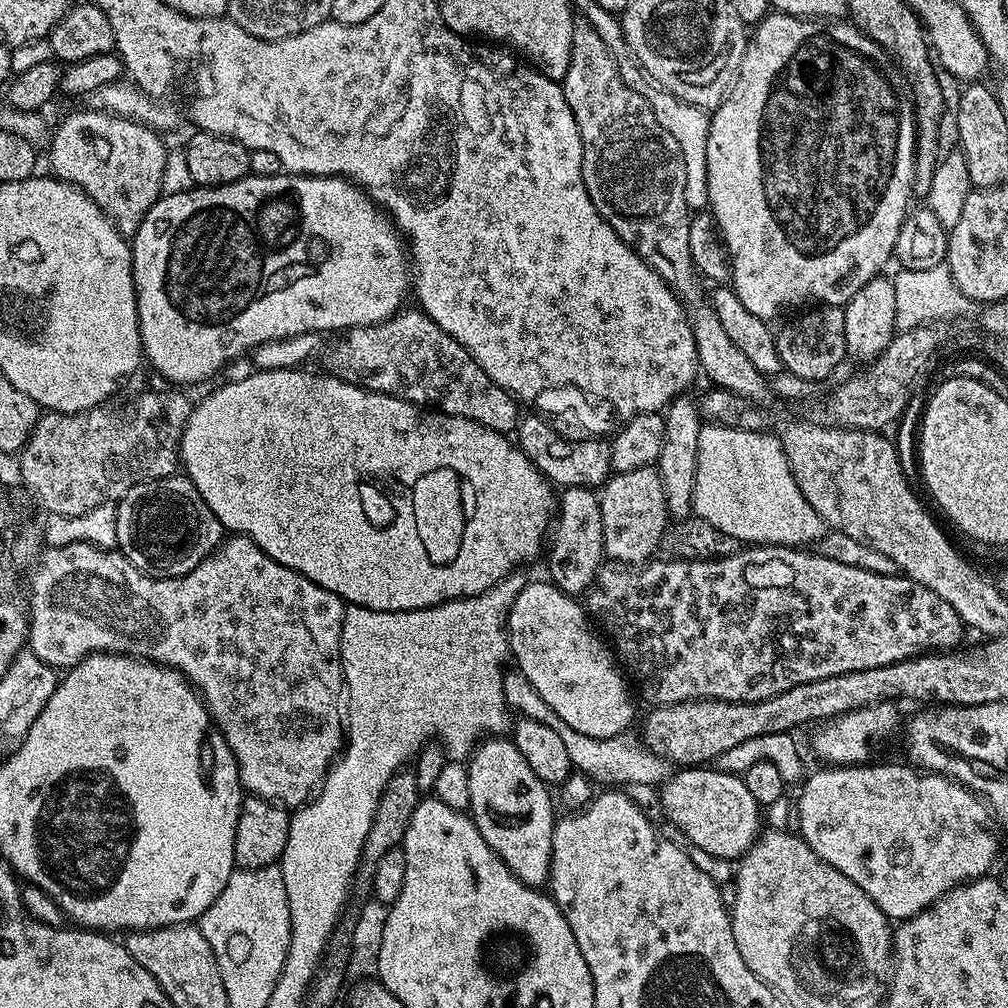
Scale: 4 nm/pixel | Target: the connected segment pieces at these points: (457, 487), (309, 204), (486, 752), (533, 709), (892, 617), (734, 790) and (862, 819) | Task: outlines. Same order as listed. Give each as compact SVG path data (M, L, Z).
M287 368L286 370L270 370L269 372L253 371L251 373L253 376L244 376L241 380L234 381L233 384L232 381L225 382L216 393L205 398L205 400L199 401L199 403L193 407L192 413L188 416L184 433L180 439L180 464L182 465L183 475L194 482L198 494L202 494L206 506L210 506L210 510L214 510L214 518L218 518L220 525L229 533L238 536L248 536L266 555L274 558L274 562L278 562L282 566L286 566L306 578L310 578L310 582L314 582L318 586L330 590L334 595L340 597L345 605L351 606L357 604L363 608L382 610L383 612L409 612L410 610L418 610L419 608L433 608L435 604L445 604L447 600L465 600L467 596L477 596L483 592L490 591L499 580L505 580L510 573L524 566L520 564L534 559L539 552L541 555L542 544L540 548L540 539L542 539L543 536L545 539L545 537L549 535L550 525L553 523L554 513L558 507L558 496L554 491L552 481L548 480L547 477L532 465L530 458L526 458L524 451L513 443L505 433L495 432L486 426L482 426L478 422L467 420L461 416L447 416L445 412L425 410L423 407L411 404L408 400L400 400L397 396L387 396L381 392L370 392L368 389L360 387L359 384L348 384L345 380L340 380L337 376L329 376L327 374L315 376L312 372L304 371L308 370Z
M249 174L242 177L238 182L230 182L222 186L214 186L213 188L202 188L195 186L186 190L184 193L170 194L169 196L161 195L160 199L154 202L154 206L150 206L150 210L146 214L146 218L142 218L142 226L138 226L138 230L130 237L130 247L132 250L132 277L134 278L134 290L136 291L136 305L138 306L138 330L140 331L140 346L142 356L145 361L152 363L152 368L164 380L169 380L172 386L187 386L200 382L203 379L221 371L223 364L228 364L231 360L236 360L239 356L247 357L253 348L262 346L266 342L274 342L281 340L287 336L297 336L298 334L306 334L307 332L319 332L327 334L327 332L339 333L341 330L350 328L361 328L367 324L377 324L383 320L389 320L391 316L395 316L397 312L405 307L404 299L410 296L410 256L406 251L405 241L396 230L395 224L381 209L376 207L375 202L364 193L364 189L358 187L357 184L350 180L343 180L340 176L297 176L295 174L279 174L277 176L255 176Z
M488 738L477 744L476 751L468 757L466 767L470 774L470 806L467 811L472 817L474 826L478 826L478 834L486 838L486 846L506 862L506 866L522 882L531 888L540 888L549 883L552 875L552 831L556 829L557 817L552 816L554 796L549 785L544 784L530 770L526 758L522 758L522 750L511 738Z
M512 666L504 673L504 701L508 703L509 709L520 716L529 716L536 722L542 722L550 726L552 730L557 731L558 738L566 745L566 751L570 753L570 762L573 769L584 776L590 777L594 782L600 780L604 786L628 786L624 784L656 784L669 775L670 764L664 757L659 756L657 752L651 752L643 743L635 744L632 740L614 737L587 737L586 734L579 733L578 730L571 729L546 704L539 696L537 690L532 688L525 674L517 666Z
M758 544L741 547L734 554L717 560L677 560L675 558L653 559L643 566L625 566L615 562L605 563L598 570L594 582L586 593L586 611L602 629L610 641L619 663L625 669L632 668L631 679L635 687L649 700L652 706L686 704L689 700L725 700L735 704L753 704L766 698L774 698L786 690L806 682L818 682L818 678L834 678L838 674L850 674L854 670L870 670L878 666L890 666L919 656L925 650L952 650L957 647L960 635L966 632L958 614L946 598L938 598L934 590L914 582L908 576L895 574L883 576L870 570L856 569L820 557L812 550L781 548L778 544Z
M684 766L673 771L663 781L660 790L660 804L664 807L669 822L689 840L688 844L691 847L706 850L707 853L717 855L718 858L731 862L739 861L740 857L750 850L750 846L762 831L760 825L762 805L754 799L750 790L746 790L743 775L725 772L716 766Z
M876 763L824 766L821 767L821 772L816 772L813 776L811 773L799 789L801 792L800 829L798 832L810 846L810 850L814 850L814 854L818 854L818 858L822 858L822 862L834 866L834 870L842 870L842 874L846 874L846 878L850 878L850 882L854 882L854 886L862 886L862 890L866 890L866 894L870 894L872 901L887 914L889 921L899 922L908 920L911 916L917 916L919 912L929 908L935 900L942 898L950 889L957 888L959 884L966 884L969 880L978 880L982 876L989 875L993 871L991 869L992 859L995 858L1000 844L996 841L995 834L988 829L990 809L987 803L966 786L950 779L949 776L939 776L937 772L917 770L907 763L905 763L906 765Z

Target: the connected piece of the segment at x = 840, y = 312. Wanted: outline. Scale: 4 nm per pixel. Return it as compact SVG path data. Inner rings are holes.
M812 306L793 316L796 317L776 332L776 349L783 371L802 379L825 380L830 370L848 356L844 309L840 306Z

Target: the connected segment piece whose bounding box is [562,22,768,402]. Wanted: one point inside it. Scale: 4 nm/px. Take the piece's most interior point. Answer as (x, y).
(634, 173)

